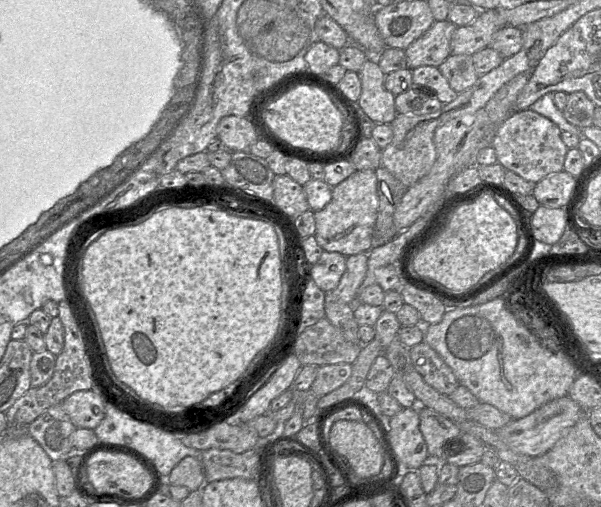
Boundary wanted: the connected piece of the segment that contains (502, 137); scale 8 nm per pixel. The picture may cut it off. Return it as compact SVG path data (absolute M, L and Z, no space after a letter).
M531 109L511 113L499 126L491 146L496 152L497 162L505 170L513 171L532 184L562 171L569 150L561 139L559 127Z

